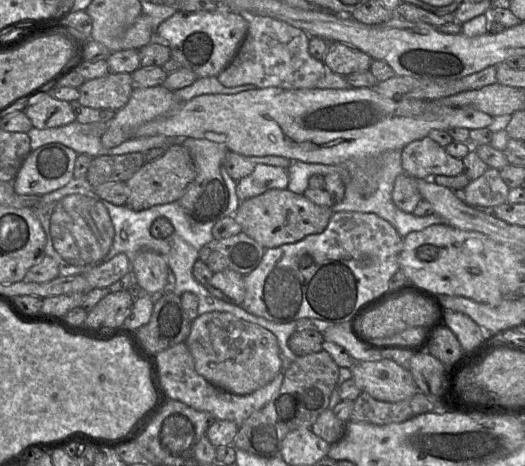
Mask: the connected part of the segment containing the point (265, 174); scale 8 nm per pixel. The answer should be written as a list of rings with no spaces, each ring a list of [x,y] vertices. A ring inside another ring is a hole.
[[[266,164],[257,165],[251,174],[236,183],[236,194],[240,201],[258,196],[270,189],[287,189],[287,169]]]

